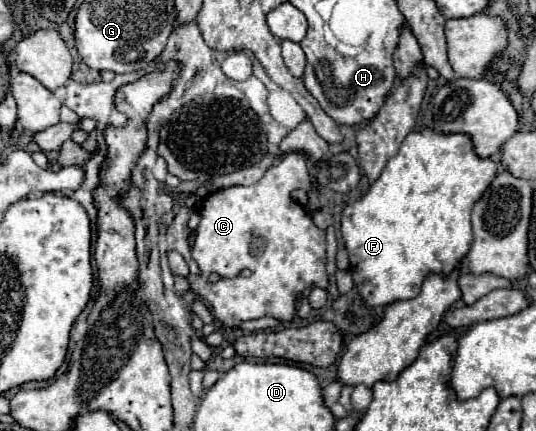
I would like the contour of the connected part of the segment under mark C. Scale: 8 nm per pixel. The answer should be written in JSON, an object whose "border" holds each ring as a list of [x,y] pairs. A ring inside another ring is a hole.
{"border":[[[283,156],[279,158],[265,174],[261,180],[257,180],[255,184],[251,186],[229,186],[229,188],[221,188],[213,194],[209,194],[205,200],[203,200],[203,206],[201,206],[201,222],[195,230],[195,238],[191,242],[191,258],[199,264],[199,274],[197,276],[191,276],[187,278],[189,280],[189,286],[191,286],[191,292],[195,292],[199,296],[199,300],[207,302],[215,314],[215,318],[221,320],[221,324],[225,328],[237,328],[241,322],[247,322],[247,320],[257,320],[257,318],[263,318],[263,316],[273,316],[273,318],[279,318],[283,322],[289,322],[293,316],[295,316],[295,298],[297,294],[301,294],[305,288],[327,288],[329,286],[329,276],[327,276],[327,242],[325,242],[325,230],[319,230],[311,216],[305,212],[305,208],[301,204],[297,204],[295,200],[291,200],[291,192],[297,190],[297,188],[303,188],[303,190],[309,190],[311,188],[311,178],[309,178],[309,172],[307,172],[307,164],[305,164],[305,158],[303,156]],[[211,274],[217,274],[217,282],[209,282],[209,276]]]}

